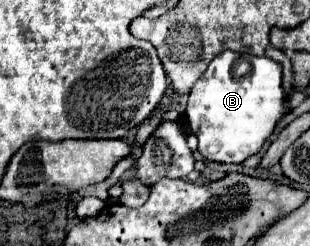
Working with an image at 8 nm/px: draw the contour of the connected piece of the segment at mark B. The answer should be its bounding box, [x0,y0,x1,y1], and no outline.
[187,50,283,162]

